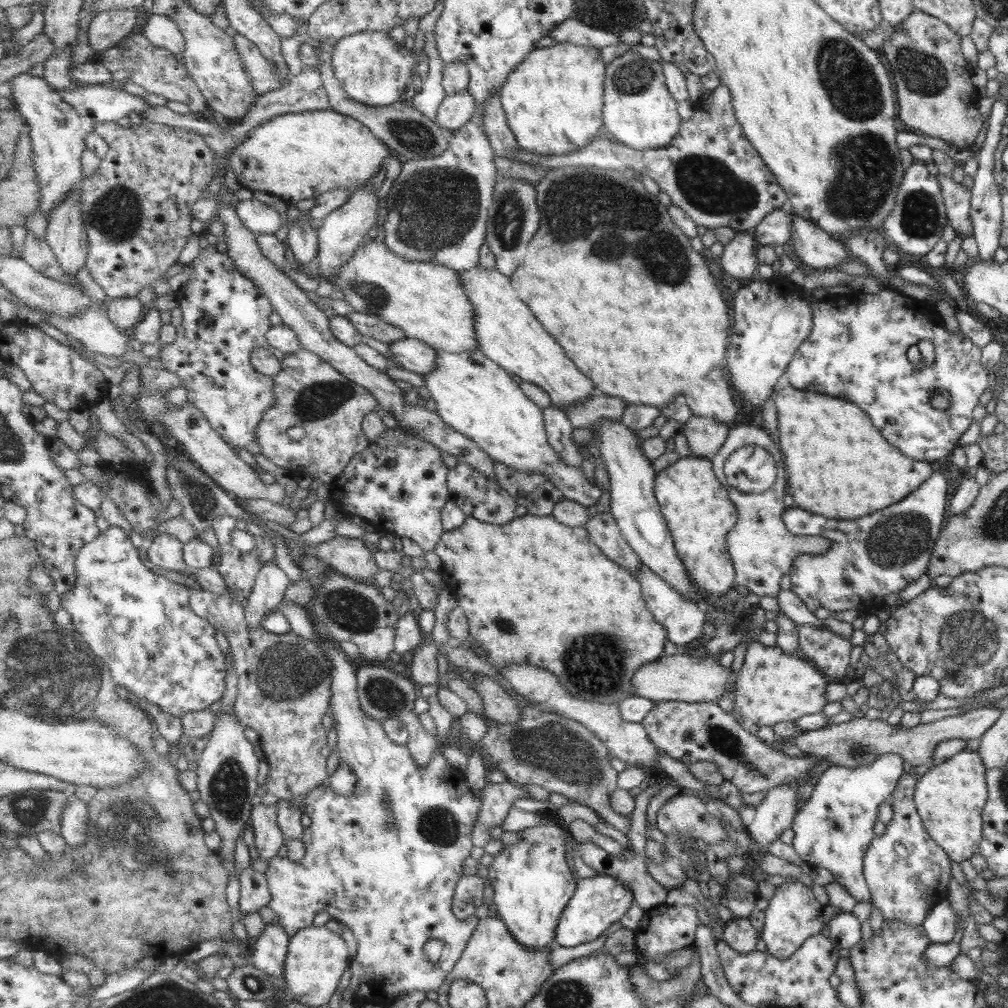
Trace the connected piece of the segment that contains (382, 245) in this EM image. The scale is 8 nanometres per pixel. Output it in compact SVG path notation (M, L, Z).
M376 239L363 243L352 259L336 275L334 282L345 295L345 300L358 312L375 314L402 328L408 337L419 338L436 349L453 353L480 351L480 338L476 330L476 306L464 286L463 275L452 267L436 261L412 261L398 253L385 241Z

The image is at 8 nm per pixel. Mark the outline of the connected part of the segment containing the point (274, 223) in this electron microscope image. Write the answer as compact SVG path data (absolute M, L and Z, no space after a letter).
M256 198L242 200L237 204L239 215L247 223L248 228L257 234L273 234L280 232L282 218L275 207Z

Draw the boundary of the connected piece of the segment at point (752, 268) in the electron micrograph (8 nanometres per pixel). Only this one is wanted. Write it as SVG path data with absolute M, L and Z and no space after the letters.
M738 232L724 245L720 266L740 283L758 278L760 245L753 232Z

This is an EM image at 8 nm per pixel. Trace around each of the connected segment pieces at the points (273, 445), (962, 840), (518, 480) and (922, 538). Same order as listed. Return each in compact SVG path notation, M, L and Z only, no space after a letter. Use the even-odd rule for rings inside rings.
M302 348L298 353L286 354L282 365L284 365L282 374L274 376L279 404L268 412L257 431L260 445L264 450L263 454L277 466L287 469L292 477L295 474L304 477L310 475L323 483L333 484L336 478L349 468L356 454L364 453L371 448L372 441L367 438L363 425L368 414L375 411L382 412L381 403L366 386L354 382L343 371L332 366L327 359L312 351ZM295 426L306 430L307 435L302 440L290 438L288 430Z
M964 749L934 765L916 781L914 806L932 840L961 864L979 852L982 838L982 811L988 800L986 769L976 751Z
M498 460L495 466L500 484L532 514L553 515L557 503L566 499L562 489L543 472L510 469Z
M936 470L908 496L910 498L902 498L884 510L848 522L824 518L796 506L785 509L782 521L790 534L809 539L824 536L831 541L830 550L824 554L798 553L787 574L790 590L810 611L815 612L820 606L832 612L854 608L867 616L885 606L886 594L899 593L926 574L930 555L944 524L948 480Z

